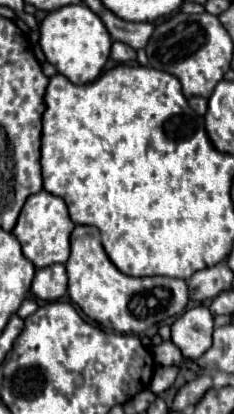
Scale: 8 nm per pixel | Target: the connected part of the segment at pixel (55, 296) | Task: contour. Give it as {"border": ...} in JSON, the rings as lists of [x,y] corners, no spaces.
{"border":[[[54,264],[48,268],[36,270],[34,282],[32,282],[32,292],[40,300],[60,300],[68,290],[68,278],[66,278],[66,268],[64,264]]]}

